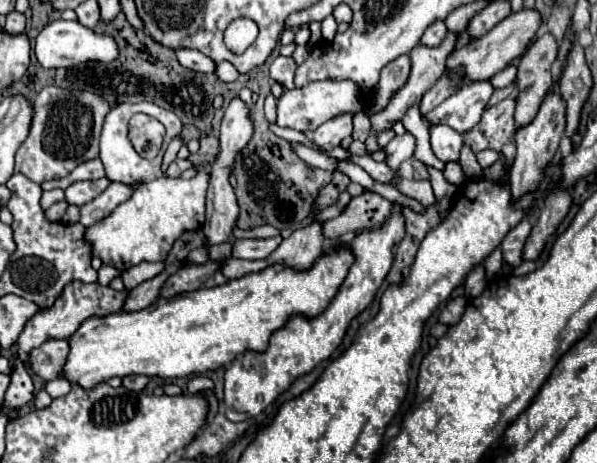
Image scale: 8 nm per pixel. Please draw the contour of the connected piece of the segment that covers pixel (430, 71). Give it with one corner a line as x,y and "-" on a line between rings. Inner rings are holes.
448,33
446,39
442,41
442,45
438,45
438,47
416,45
416,47
410,51
410,57
412,57
412,73
410,73
410,79
408,79
406,87
402,87
402,91
398,91
398,95
394,95
394,99
388,103
388,107
386,107
384,111
380,111
378,115
372,115
372,117
370,117
370,121
372,121
372,135
370,135
368,141
366,141
366,149
368,149
370,153
378,149
376,133
388,129
392,121
400,121
400,117
406,113
406,109
408,109
410,105
414,105
414,103
436,83
436,79
446,71
446,61
448,61
448,57
452,55
452,51
456,49
456,41
458,41
458,33

